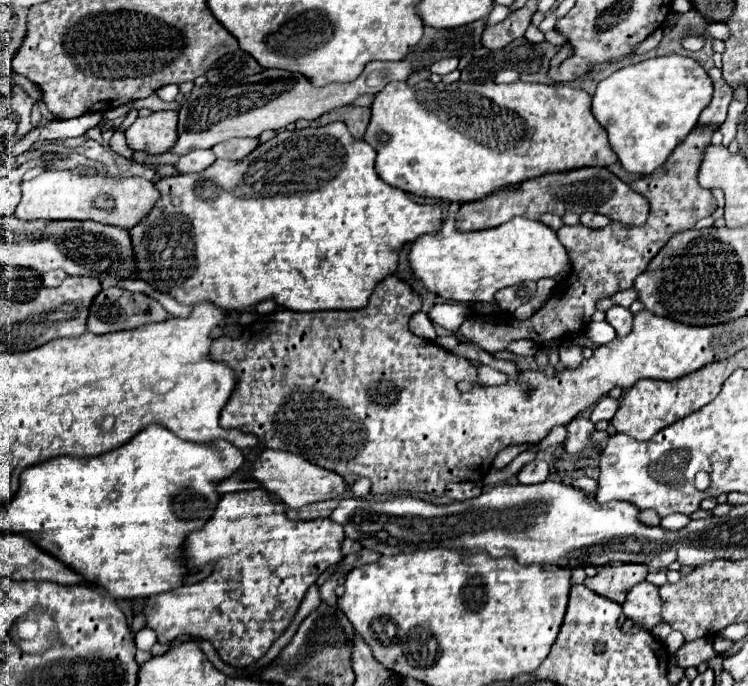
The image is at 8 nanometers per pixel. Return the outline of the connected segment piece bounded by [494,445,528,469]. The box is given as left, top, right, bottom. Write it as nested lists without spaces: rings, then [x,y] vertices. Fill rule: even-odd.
[[[516,445],[516,447],[506,447],[504,451],[500,451],[498,455],[496,455],[496,459],[494,459],[494,467],[496,469],[502,469],[502,467],[506,467],[516,455],[520,455],[522,451],[526,451],[528,447],[526,445]]]

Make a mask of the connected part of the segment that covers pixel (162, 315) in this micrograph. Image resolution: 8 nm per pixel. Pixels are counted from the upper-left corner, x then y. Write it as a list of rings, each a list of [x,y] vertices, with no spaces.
[[[118,287],[100,291],[90,305],[90,313],[88,313],[88,321],[86,321],[86,329],[90,333],[112,333],[112,331],[122,331],[122,329],[134,329],[146,323],[156,323],[156,321],[164,321],[170,315],[166,313],[166,309],[150,295],[146,293],[130,293]]]

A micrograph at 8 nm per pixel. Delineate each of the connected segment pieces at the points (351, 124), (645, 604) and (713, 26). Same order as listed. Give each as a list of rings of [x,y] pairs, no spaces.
[[[346,105],[346,107],[338,107],[330,113],[324,113],[320,119],[320,125],[328,125],[332,121],[344,121],[346,127],[350,129],[350,133],[356,139],[362,139],[366,133],[366,127],[370,123],[370,109],[366,107],[356,107],[356,105]]]
[[[642,581],[628,591],[622,607],[624,615],[634,621],[634,627],[644,631],[652,631],[664,621],[660,615],[664,609],[664,601],[660,599],[658,587],[648,581]]]
[[[708,23],[708,25],[706,25],[706,35],[724,41],[724,39],[730,35],[730,31],[728,31],[728,27],[726,27],[724,23]]]

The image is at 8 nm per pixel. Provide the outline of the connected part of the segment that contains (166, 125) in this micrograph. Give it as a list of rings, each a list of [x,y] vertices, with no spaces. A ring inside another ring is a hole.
[[[156,111],[148,117],[138,117],[126,131],[126,141],[134,151],[144,153],[166,153],[176,141],[176,111]]]

